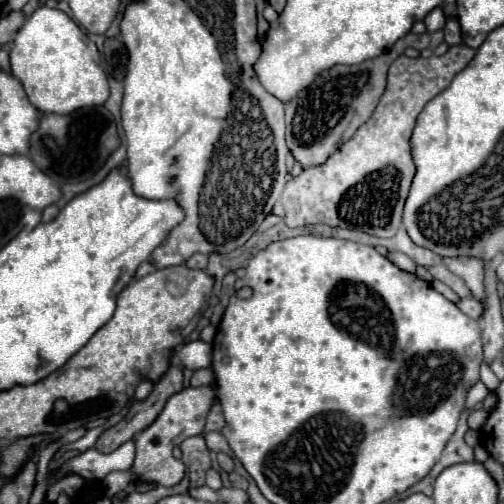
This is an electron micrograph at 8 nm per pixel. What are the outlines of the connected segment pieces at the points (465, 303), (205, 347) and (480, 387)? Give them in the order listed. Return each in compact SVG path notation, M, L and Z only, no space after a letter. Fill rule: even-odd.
M462 298L458 302L458 308L468 314L470 318L482 318L484 310L486 310L486 304L482 300L476 300L476 298Z
M202 340L188 342L178 352L178 358L180 358L182 366L186 366L190 370L210 368L210 364L212 364L212 346L208 342L202 342Z
M476 382L470 392L468 392L468 398L466 398L466 408L472 410L476 404L480 404L484 398L488 396L488 388L482 384L482 382Z

